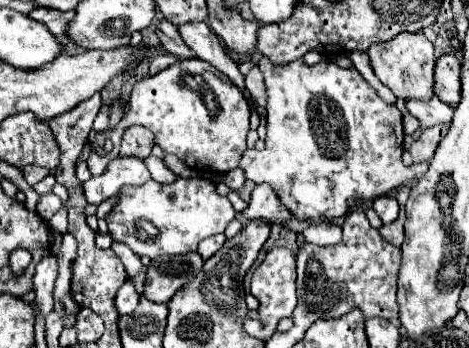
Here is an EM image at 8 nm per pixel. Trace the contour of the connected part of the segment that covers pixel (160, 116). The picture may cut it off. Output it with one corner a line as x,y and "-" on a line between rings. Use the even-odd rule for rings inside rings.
178,60
156,76
142,78
134,84
126,116
115,129
96,133
96,142
100,146
110,140
113,149
104,157
93,152
88,159
88,167
92,176
102,174
109,162
118,157
124,130
128,126
140,124
152,130
154,142
164,152
176,154
190,168
224,174
238,166
246,150
246,134
250,128
248,120
248,104
242,98
240,88
230,78
204,60

